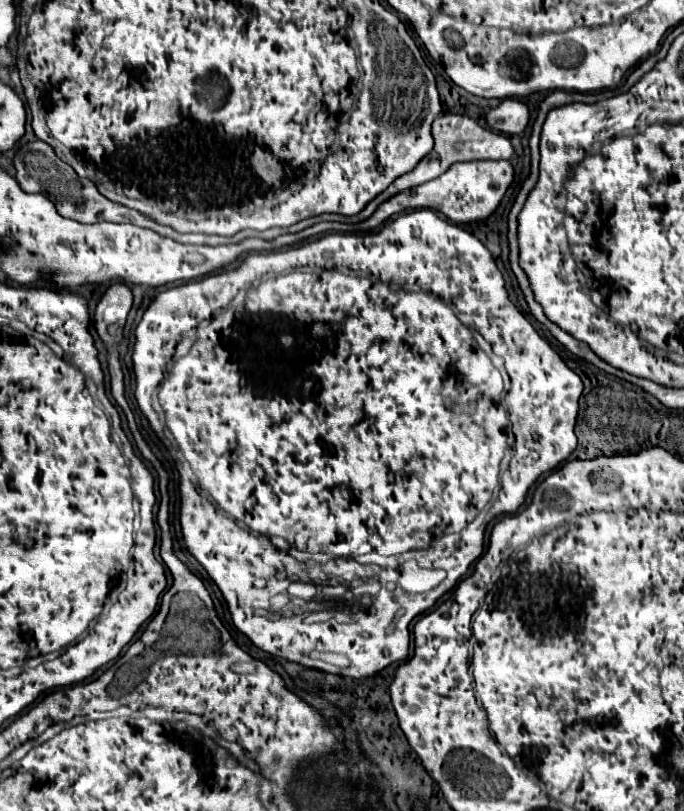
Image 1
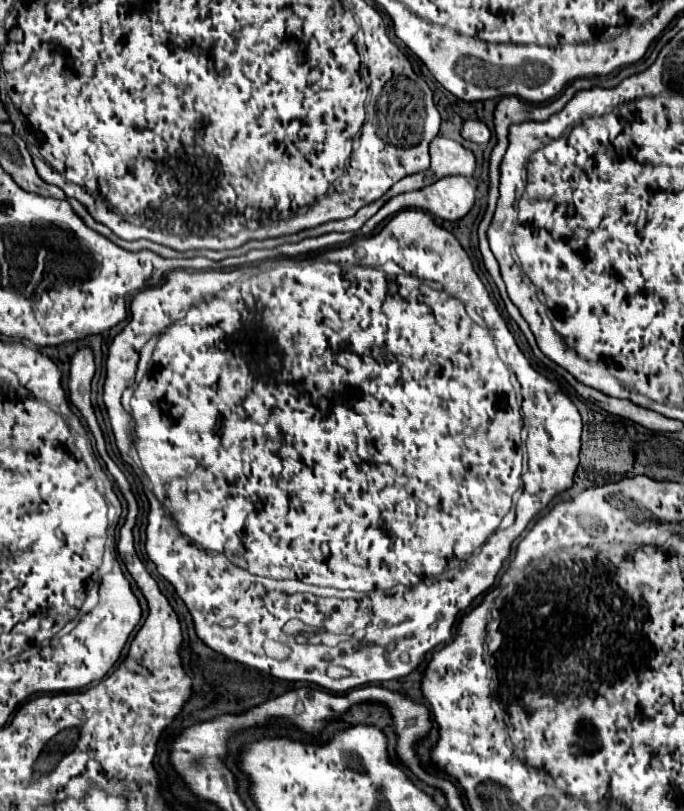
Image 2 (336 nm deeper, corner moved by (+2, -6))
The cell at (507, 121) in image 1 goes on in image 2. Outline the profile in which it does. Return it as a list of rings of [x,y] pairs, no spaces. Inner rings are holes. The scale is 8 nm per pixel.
[[[466,120],[464,128],[462,128],[462,136],[476,144],[488,144],[490,130],[482,120]]]

